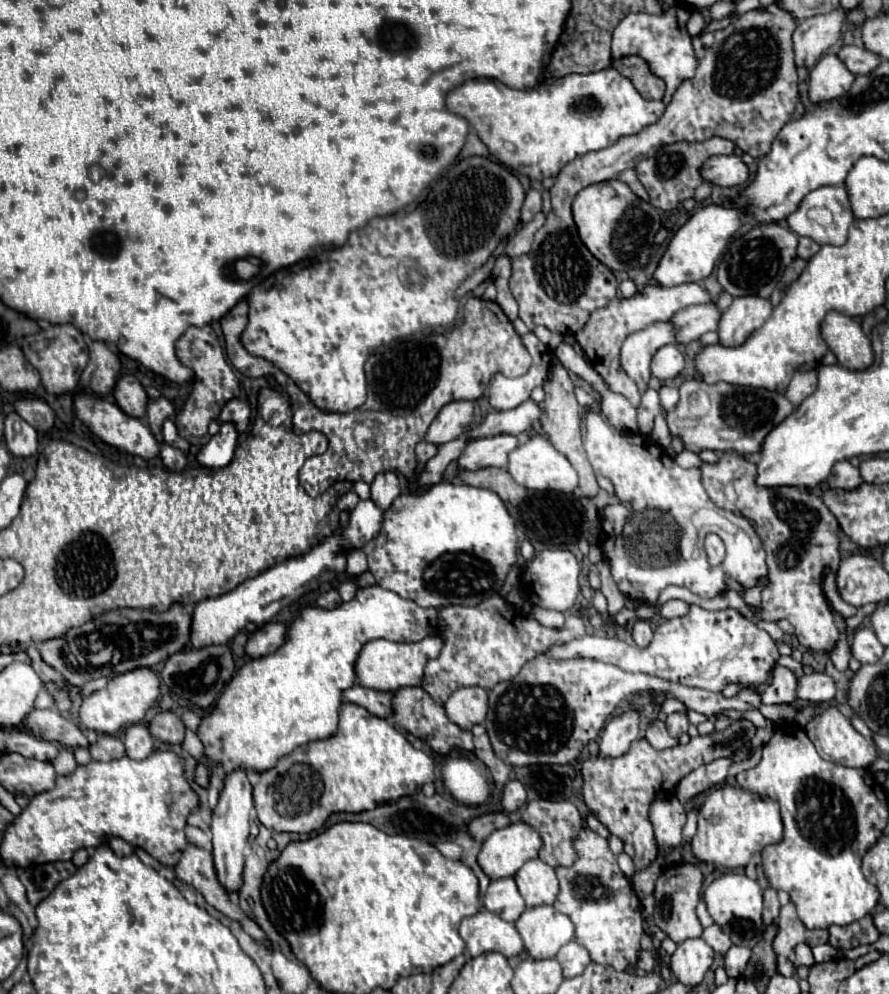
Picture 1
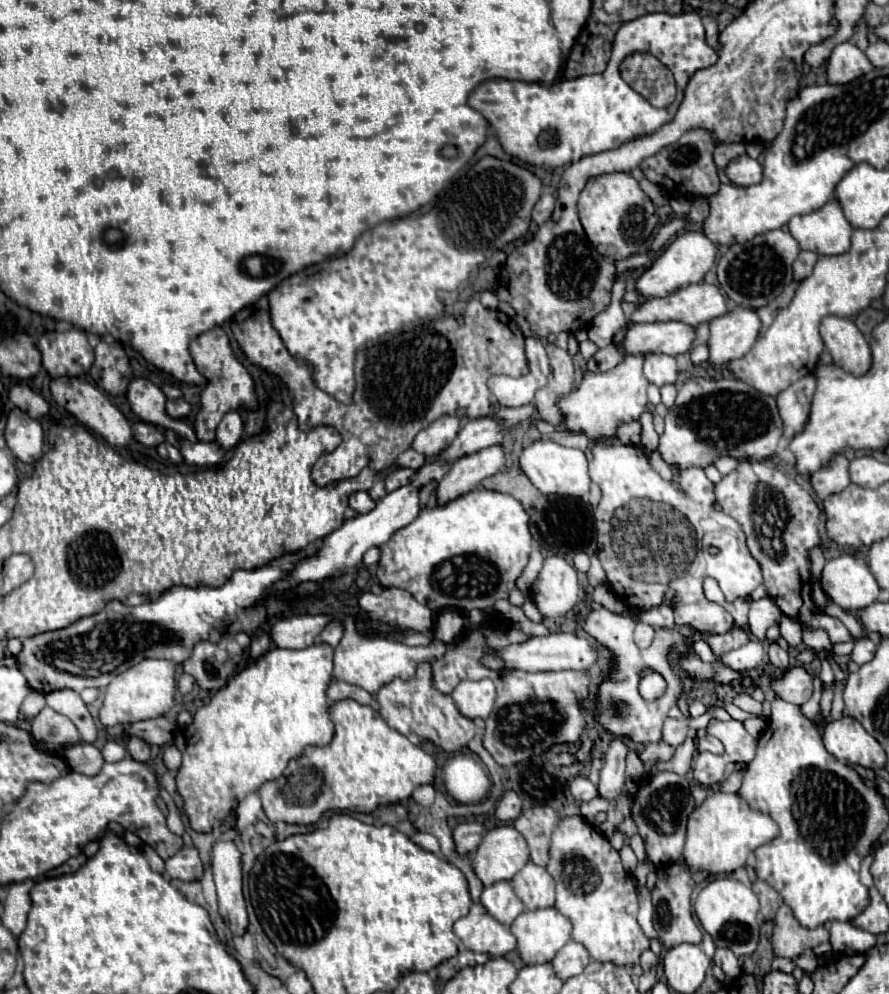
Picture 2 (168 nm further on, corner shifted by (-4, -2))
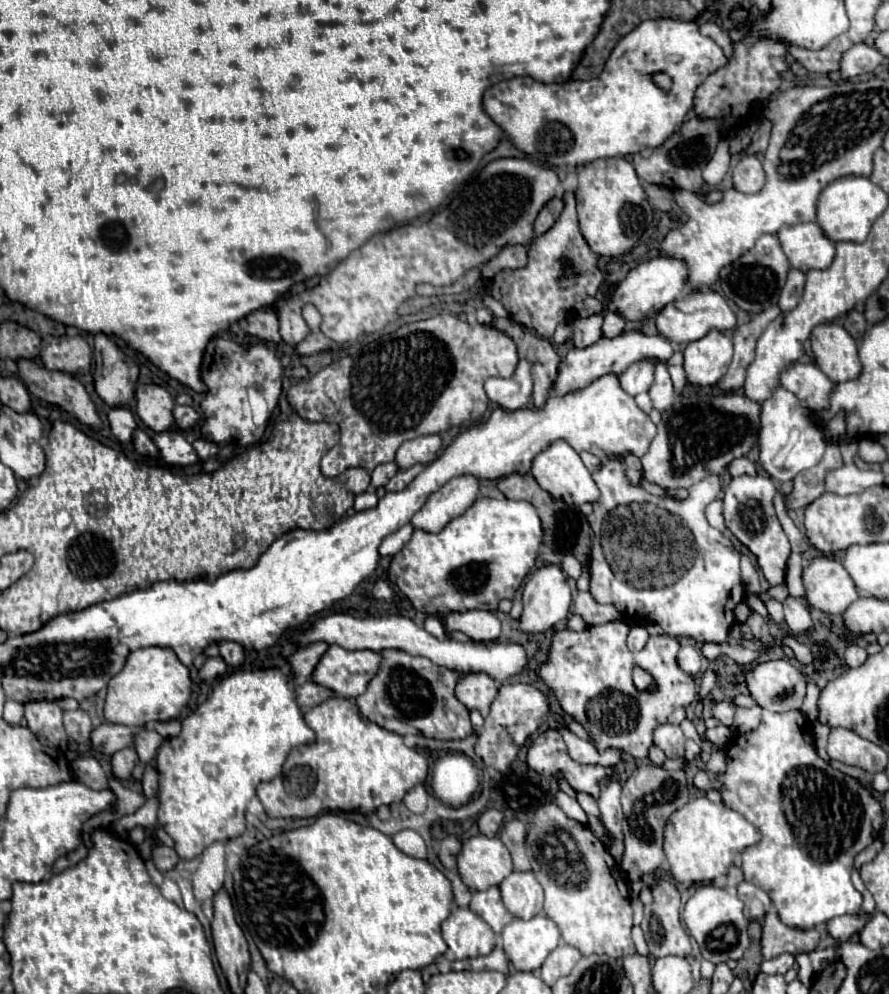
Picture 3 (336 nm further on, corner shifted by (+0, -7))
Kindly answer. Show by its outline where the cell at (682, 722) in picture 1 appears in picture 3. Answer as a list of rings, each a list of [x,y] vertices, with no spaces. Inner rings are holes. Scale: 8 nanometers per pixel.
[[[673,724],[655,728],[655,744],[667,754],[667,758],[679,758],[685,752],[685,736],[681,728]]]

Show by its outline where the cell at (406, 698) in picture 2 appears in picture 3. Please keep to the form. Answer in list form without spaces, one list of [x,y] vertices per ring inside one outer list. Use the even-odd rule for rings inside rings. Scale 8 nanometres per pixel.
[[[383,650],[379,672],[367,684],[367,690],[357,696],[359,712],[371,722],[405,734],[421,734],[437,740],[461,740],[473,732],[469,710],[455,698],[455,686],[465,676],[459,670],[441,668],[425,656],[411,656],[399,650]]]

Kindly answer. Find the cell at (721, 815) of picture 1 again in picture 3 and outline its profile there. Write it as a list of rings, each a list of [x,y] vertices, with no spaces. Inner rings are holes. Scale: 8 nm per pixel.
[[[705,796],[689,800],[679,812],[671,814],[663,832],[663,852],[669,862],[669,870],[679,884],[709,882],[721,874],[727,874],[735,854],[757,844],[759,830],[747,822],[739,812],[725,804],[713,804]]]

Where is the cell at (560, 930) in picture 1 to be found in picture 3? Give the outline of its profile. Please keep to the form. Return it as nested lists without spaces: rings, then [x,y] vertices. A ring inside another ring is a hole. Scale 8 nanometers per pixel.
[[[543,890],[543,912],[531,920],[513,918],[501,932],[505,956],[517,970],[535,972],[543,960],[559,946],[561,934],[553,920],[545,914],[545,890]]]

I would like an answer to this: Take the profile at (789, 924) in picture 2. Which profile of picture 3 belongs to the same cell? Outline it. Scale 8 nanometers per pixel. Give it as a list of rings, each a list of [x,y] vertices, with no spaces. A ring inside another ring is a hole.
[[[771,908],[763,920],[763,936],[761,936],[761,952],[765,958],[775,958],[783,952],[811,952],[819,944],[819,932],[811,930],[793,930],[785,926],[777,910]]]

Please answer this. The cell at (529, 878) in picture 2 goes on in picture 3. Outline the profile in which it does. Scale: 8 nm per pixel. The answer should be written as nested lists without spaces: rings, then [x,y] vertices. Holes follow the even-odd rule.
[[[511,872],[499,884],[499,890],[505,908],[513,916],[529,920],[543,912],[543,888],[533,872]]]

